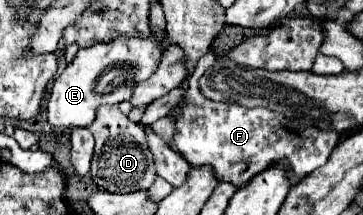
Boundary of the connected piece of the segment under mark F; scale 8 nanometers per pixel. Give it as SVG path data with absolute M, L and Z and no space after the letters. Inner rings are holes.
M209 51L198 61L189 78L187 97L179 107L173 107L175 135L173 143L177 151L189 161L189 165L211 165L219 181L229 181L237 187L245 185L253 175L261 173L265 167L287 159L293 175L293 183L299 183L305 175L327 163L333 147L339 141L335 131L313 131L313 127L297 127L297 123L285 123L281 115L253 107L247 109L235 103L217 103L207 99L199 89L199 79L215 63L216 57Z

